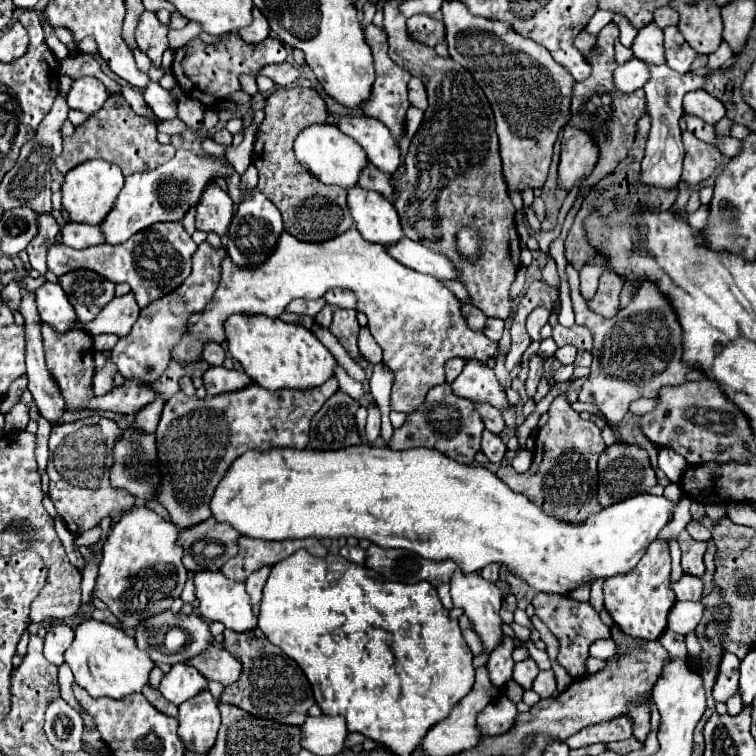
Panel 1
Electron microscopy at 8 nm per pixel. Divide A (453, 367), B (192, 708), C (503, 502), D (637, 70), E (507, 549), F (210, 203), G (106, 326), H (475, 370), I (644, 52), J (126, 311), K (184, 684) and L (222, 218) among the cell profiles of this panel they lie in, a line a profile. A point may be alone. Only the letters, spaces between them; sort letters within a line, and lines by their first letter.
A
B
C E
D
F L
G J
H
I
K

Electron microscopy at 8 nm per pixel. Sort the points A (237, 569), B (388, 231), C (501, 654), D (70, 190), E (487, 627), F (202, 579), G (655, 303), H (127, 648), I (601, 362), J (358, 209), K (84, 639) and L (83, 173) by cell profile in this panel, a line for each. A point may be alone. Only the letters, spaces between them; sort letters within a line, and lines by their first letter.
A
B J
C
D L
E
F
G I
H K

